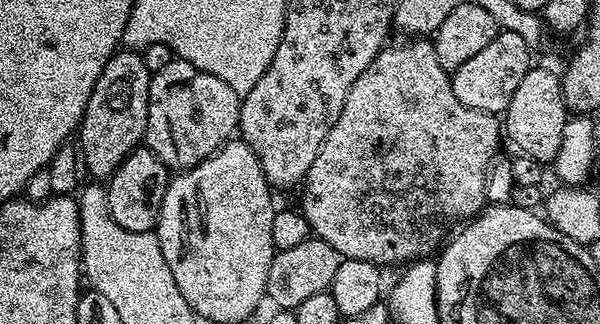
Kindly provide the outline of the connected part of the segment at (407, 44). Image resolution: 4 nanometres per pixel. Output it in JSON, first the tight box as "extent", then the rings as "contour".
{"extent":[299,38,503,266],"contour":[[[405,38],[400,42],[402,44],[390,43],[382,48],[381,53],[371,62],[371,66],[367,66],[367,70],[363,70],[359,78],[355,78],[355,86],[347,90],[347,102],[343,102],[343,114],[339,114],[339,122],[331,126],[323,146],[319,146],[319,154],[315,154],[315,162],[311,162],[311,170],[303,181],[305,193],[301,196],[301,204],[299,203],[300,211],[304,212],[309,223],[309,231],[316,239],[330,244],[344,259],[362,260],[378,266],[386,266],[385,264],[405,266],[418,258],[432,257],[442,247],[450,229],[478,215],[487,204],[485,183],[489,177],[489,169],[498,159],[497,147],[500,146],[501,140],[503,144],[503,124],[494,113],[471,110],[471,106],[463,106],[463,102],[455,98],[450,73],[445,72],[443,66],[439,66],[439,58],[435,58],[432,39]]]}

